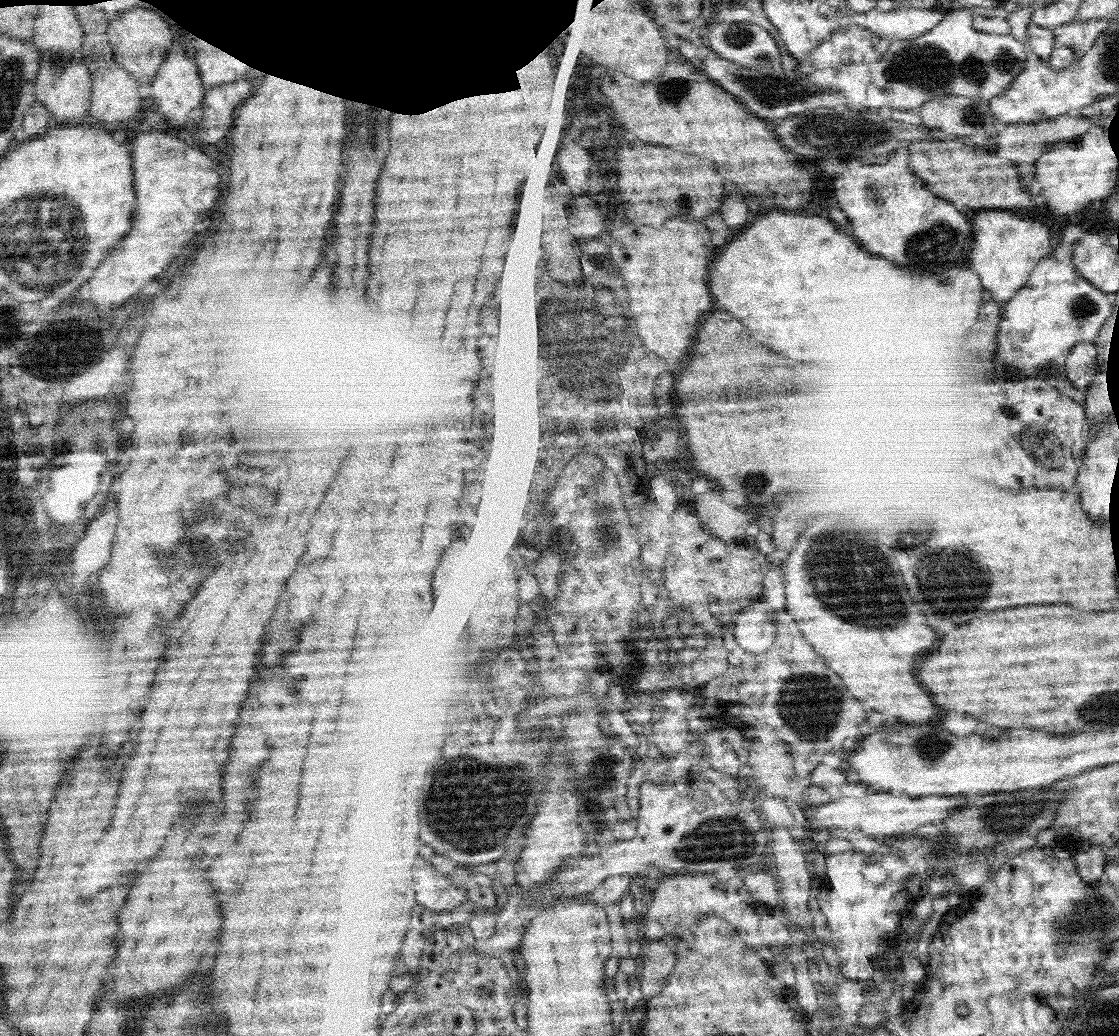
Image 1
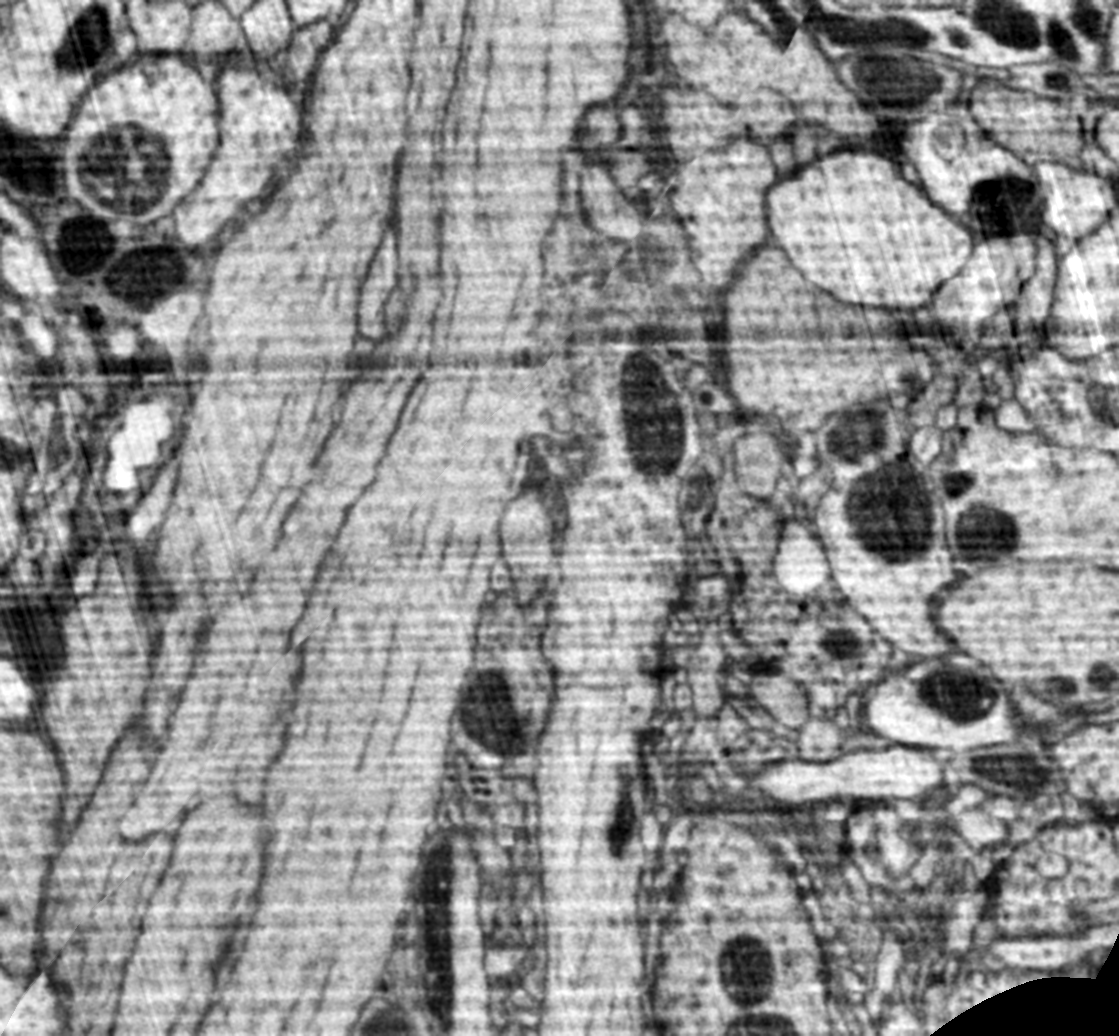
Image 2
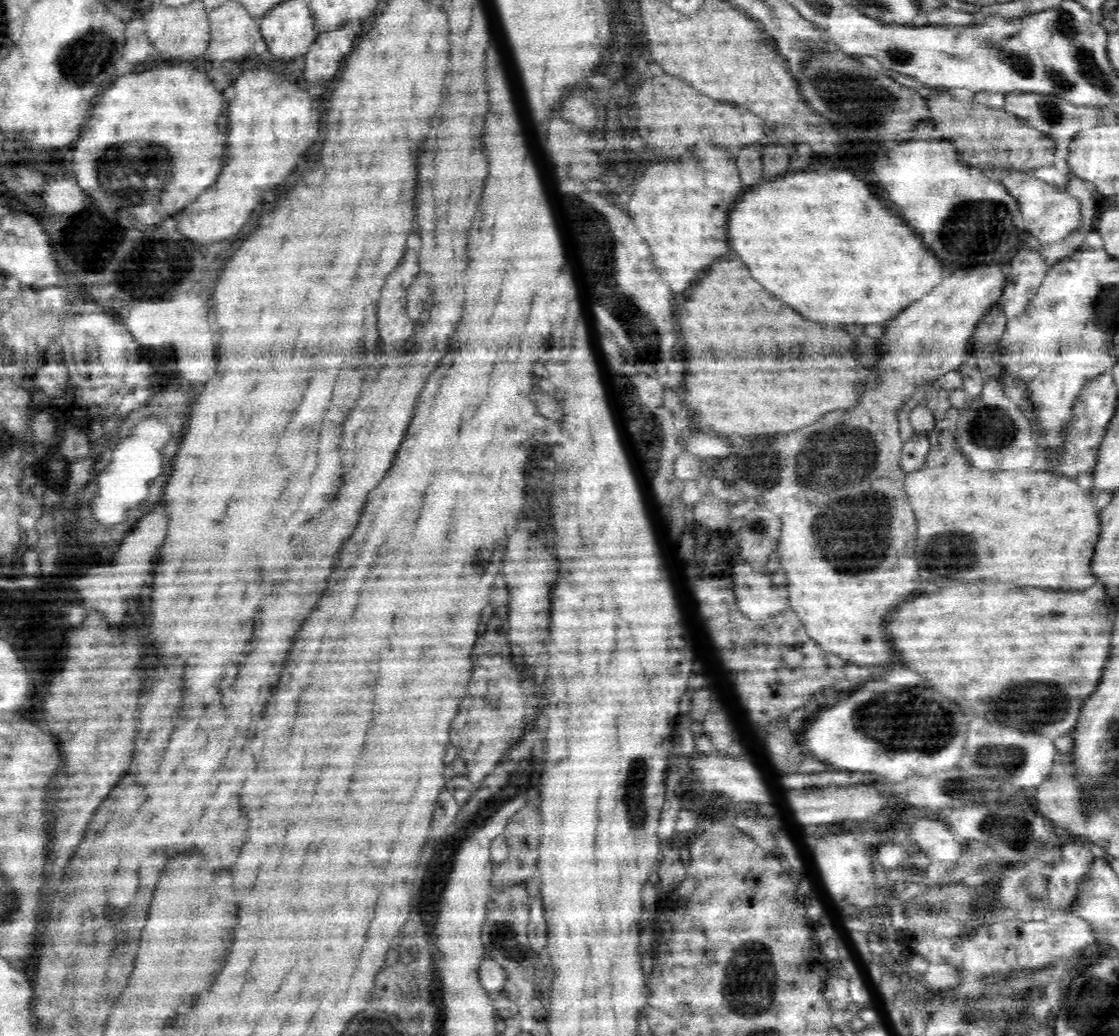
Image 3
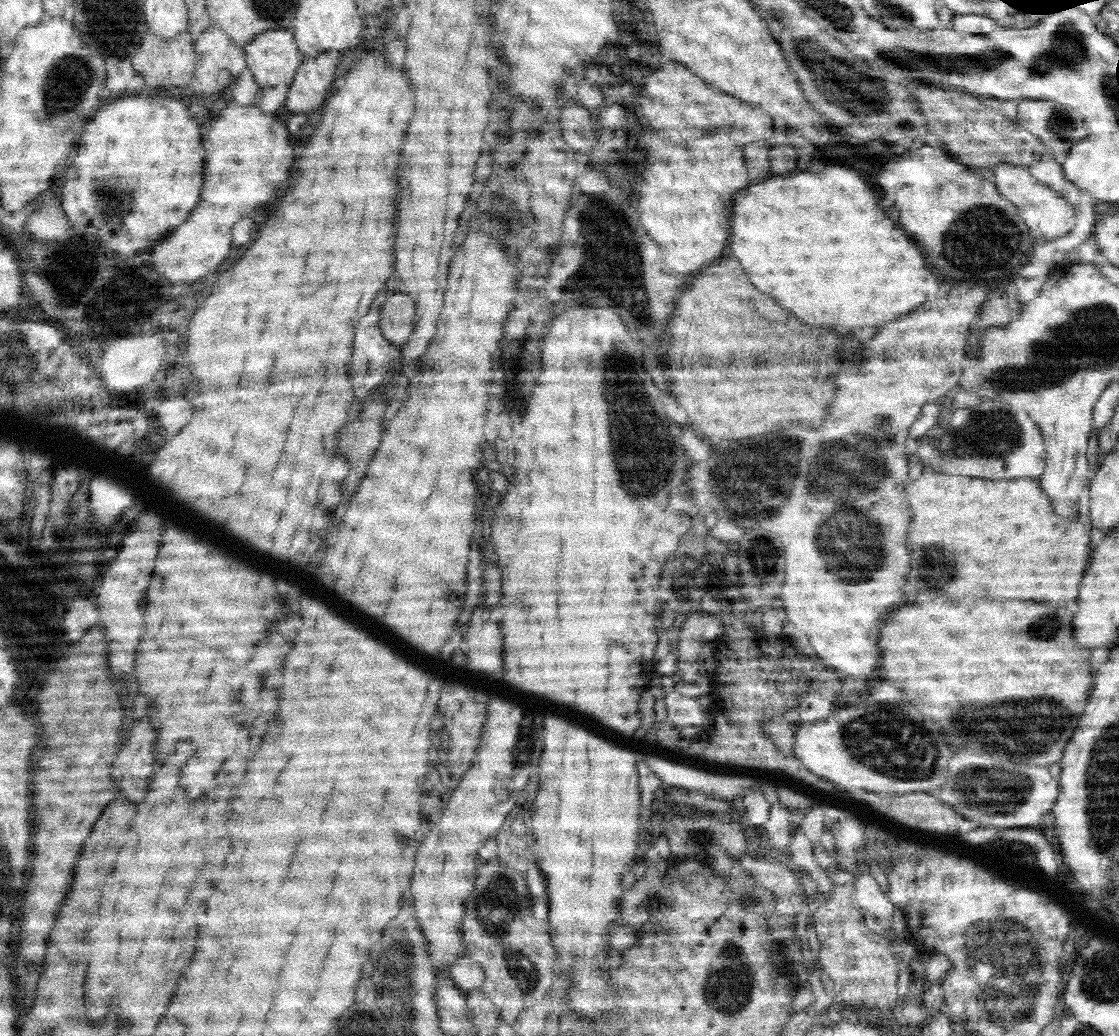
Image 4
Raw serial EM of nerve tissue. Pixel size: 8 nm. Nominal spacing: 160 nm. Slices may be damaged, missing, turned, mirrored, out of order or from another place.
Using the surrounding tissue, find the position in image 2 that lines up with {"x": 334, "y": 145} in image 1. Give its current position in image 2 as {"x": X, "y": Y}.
{"x": 412, "y": 68}

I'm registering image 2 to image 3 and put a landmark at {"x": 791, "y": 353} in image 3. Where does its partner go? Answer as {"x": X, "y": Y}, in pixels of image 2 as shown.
{"x": 812, "y": 336}

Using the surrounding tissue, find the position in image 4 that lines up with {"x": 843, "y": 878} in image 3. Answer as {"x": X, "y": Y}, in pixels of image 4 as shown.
{"x": 874, "y": 847}

